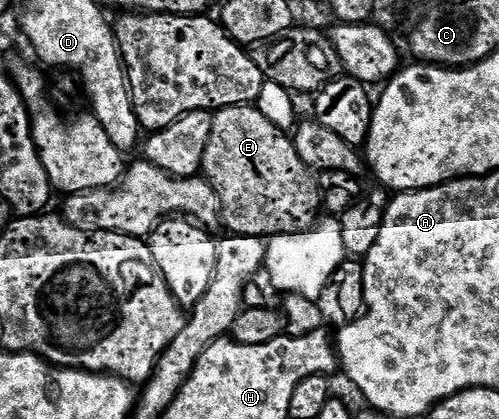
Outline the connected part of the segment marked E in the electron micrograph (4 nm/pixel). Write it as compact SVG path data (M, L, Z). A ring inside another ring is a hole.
M255 104L251 105L232 105L229 109L215 110L212 118L212 130L210 131L210 143L206 143L206 151L204 152L204 163L202 166L202 176L205 181L208 181L214 187L219 187L218 196L220 199L220 211L222 214L223 228L228 228L229 234L238 237L262 237L265 239L272 238L276 234L283 233L302 233L313 228L317 224L318 216L316 212L321 212L322 209L322 194L314 180L313 174L302 163L302 159L298 155L295 144L284 145L284 138L288 135L284 130L274 127L274 123L270 123L270 119L266 119L266 115L262 115L262 111L257 109Z

